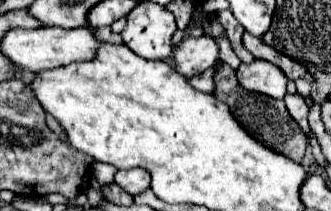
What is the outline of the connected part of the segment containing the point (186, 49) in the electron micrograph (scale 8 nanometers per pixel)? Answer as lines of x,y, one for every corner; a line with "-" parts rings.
210,36
184,38
180,46
174,50
176,72
182,76
200,74
218,62
218,54
218,44

